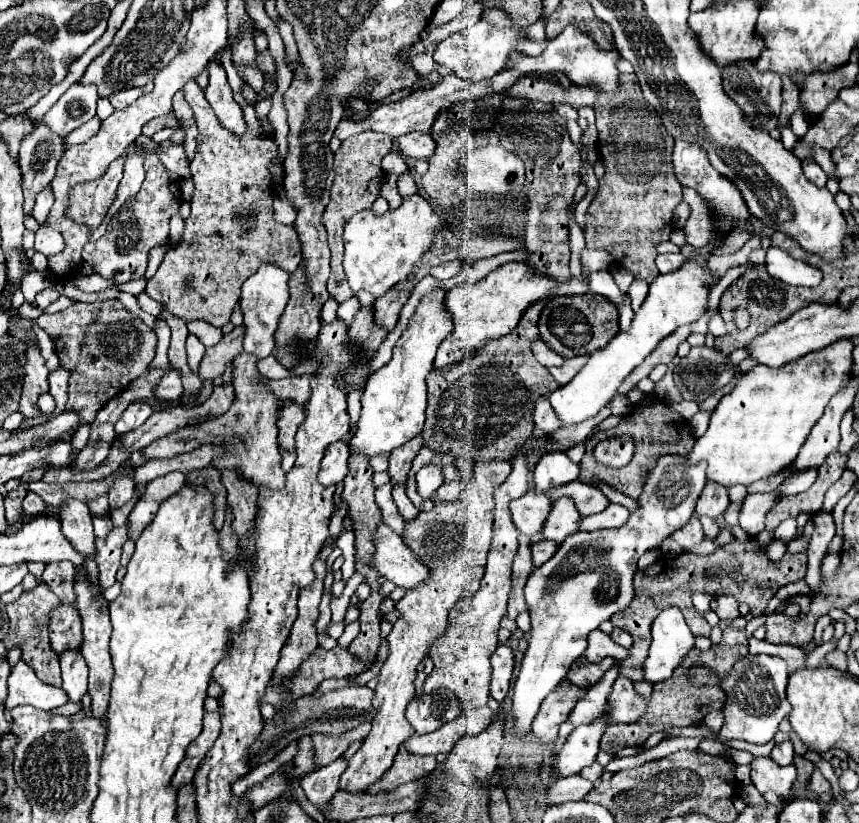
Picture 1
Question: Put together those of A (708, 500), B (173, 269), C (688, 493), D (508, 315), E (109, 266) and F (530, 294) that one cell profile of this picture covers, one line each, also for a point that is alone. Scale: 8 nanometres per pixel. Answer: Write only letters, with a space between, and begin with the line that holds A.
A
B
C
D F
E

